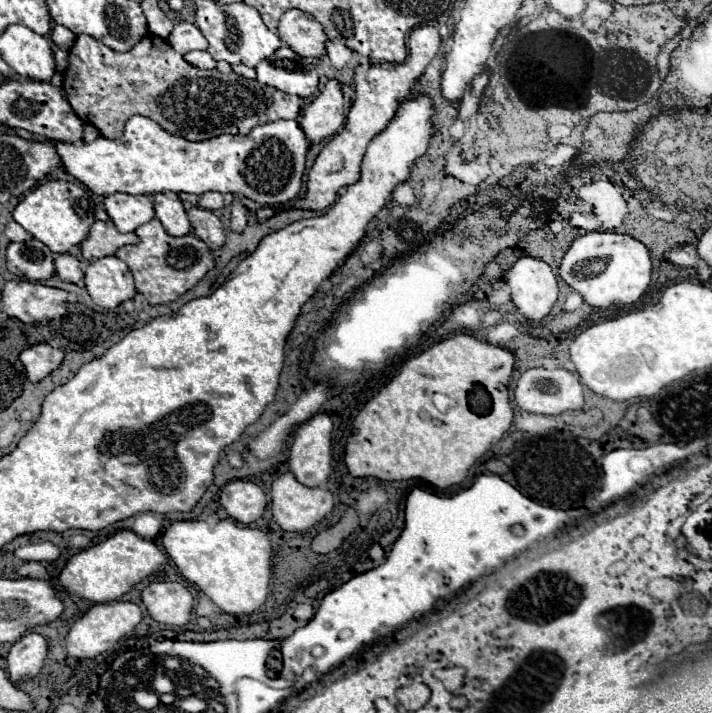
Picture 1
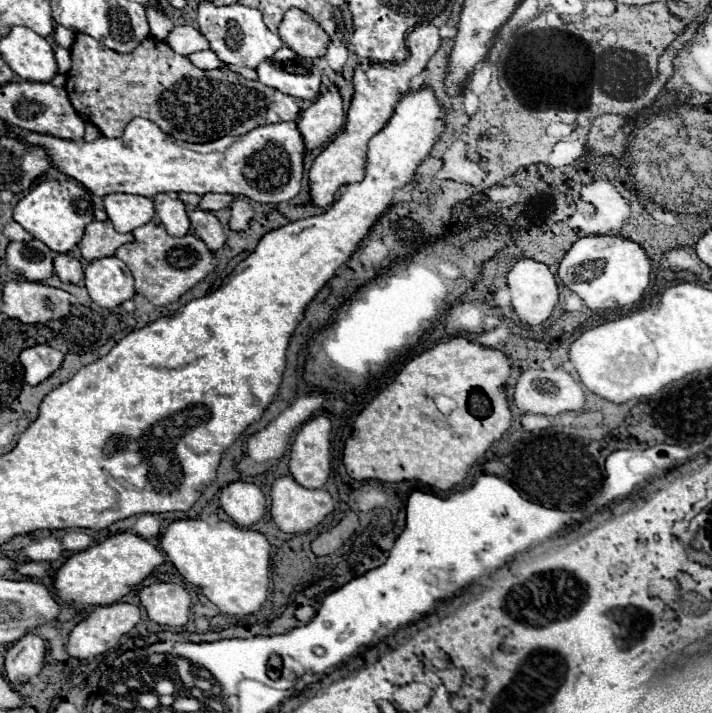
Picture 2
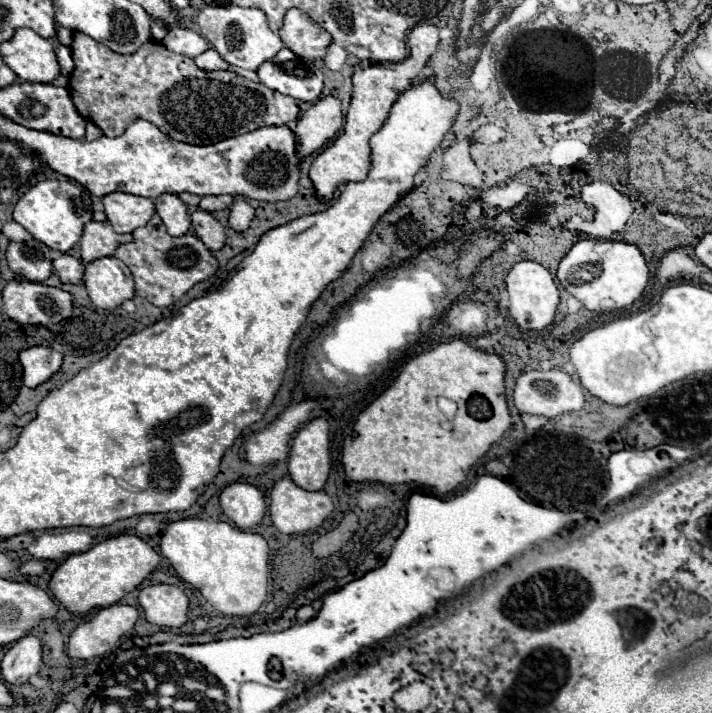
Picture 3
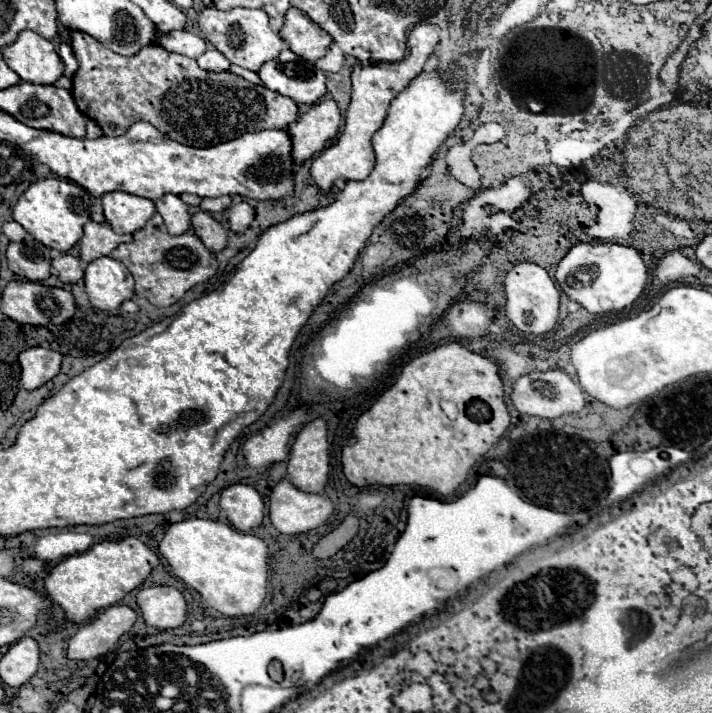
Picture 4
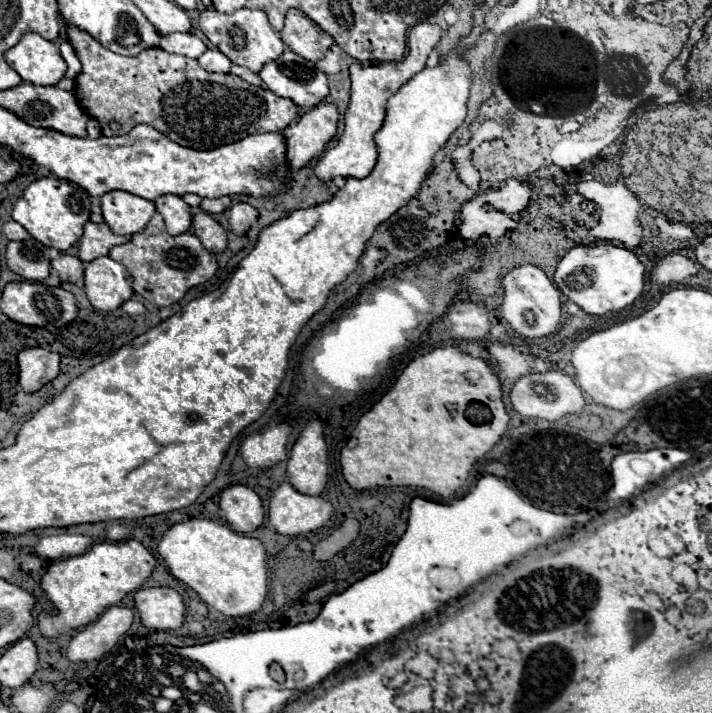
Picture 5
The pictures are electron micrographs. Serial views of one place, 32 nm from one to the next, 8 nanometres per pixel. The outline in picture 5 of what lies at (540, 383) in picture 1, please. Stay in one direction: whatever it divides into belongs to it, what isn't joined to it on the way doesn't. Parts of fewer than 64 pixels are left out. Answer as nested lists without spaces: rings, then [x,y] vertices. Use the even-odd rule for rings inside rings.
[[[560,370],[522,376],[520,380],[516,380],[516,384],[510,392],[510,402],[512,402],[514,410],[520,412],[522,416],[538,418],[538,420],[558,420],[564,414],[578,414],[586,404],[582,388],[574,382],[574,378],[570,378],[568,374],[564,374]]]

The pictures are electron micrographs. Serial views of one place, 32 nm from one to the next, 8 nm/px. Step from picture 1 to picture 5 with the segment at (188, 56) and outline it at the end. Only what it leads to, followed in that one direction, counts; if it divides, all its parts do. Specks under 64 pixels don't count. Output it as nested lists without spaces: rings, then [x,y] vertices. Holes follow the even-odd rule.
[[[210,48],[210,50],[206,50],[200,58],[198,58],[198,62],[200,62],[200,66],[204,68],[204,70],[208,70],[208,72],[228,72],[230,70],[230,60],[220,52],[220,50],[216,50],[216,48]]]

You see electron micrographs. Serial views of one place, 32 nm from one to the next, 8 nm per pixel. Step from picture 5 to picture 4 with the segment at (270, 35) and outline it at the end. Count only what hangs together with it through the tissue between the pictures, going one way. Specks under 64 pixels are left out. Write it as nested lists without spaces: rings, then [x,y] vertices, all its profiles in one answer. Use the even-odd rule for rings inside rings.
[[[208,6],[198,14],[198,26],[206,40],[222,52],[232,64],[258,72],[260,66],[268,60],[274,60],[280,50],[284,48],[282,38],[270,30],[268,16],[262,10],[252,8],[232,8],[232,10],[218,10],[216,6]]]

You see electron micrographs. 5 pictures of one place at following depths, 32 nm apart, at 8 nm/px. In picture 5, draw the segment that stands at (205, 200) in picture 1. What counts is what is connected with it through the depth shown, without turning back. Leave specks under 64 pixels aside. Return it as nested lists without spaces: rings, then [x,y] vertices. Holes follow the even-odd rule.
[[[222,196],[222,198],[202,198],[202,204],[200,204],[200,210],[208,212],[208,214],[218,214],[218,212],[224,212],[226,208],[230,206],[230,198],[228,196]]]

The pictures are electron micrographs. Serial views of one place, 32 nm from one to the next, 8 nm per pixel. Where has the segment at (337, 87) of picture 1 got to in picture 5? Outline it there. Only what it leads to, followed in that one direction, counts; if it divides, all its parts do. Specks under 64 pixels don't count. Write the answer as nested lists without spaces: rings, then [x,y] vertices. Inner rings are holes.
[[[320,102],[284,130],[288,140],[288,164],[292,170],[306,166],[322,154],[336,134],[338,116],[338,108],[332,102]]]

